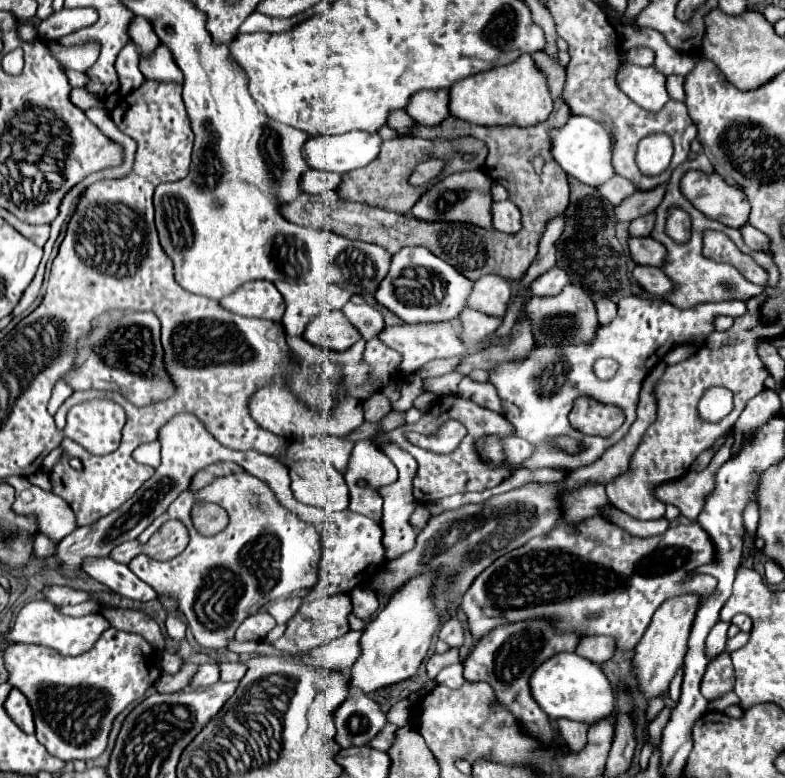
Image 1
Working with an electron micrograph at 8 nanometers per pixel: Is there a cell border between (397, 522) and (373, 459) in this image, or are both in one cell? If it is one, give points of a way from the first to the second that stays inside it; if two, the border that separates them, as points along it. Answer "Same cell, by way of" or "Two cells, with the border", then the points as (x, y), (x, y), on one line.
Two cells, with the border (378, 447), (384, 455), (387, 455), (393, 461), (398, 470), (398, 480), (394, 484), (380, 489), (384, 500), (380, 522)

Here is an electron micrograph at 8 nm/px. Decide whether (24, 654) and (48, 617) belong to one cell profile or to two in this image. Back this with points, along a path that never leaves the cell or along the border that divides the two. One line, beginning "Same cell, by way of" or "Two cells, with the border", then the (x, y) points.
Two cells, with the border (10, 643), (46, 646), (66, 657), (78, 656), (88, 652), (93, 647), (93, 644), (97, 642), (99, 636), (110, 627)

